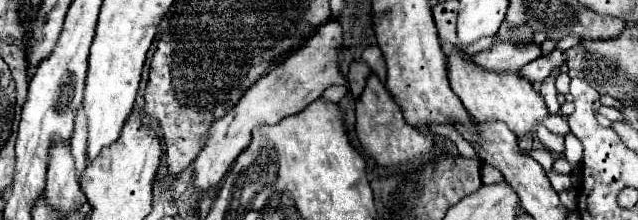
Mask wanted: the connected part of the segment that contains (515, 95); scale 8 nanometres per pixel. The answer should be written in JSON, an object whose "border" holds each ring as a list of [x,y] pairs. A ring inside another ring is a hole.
{"border":[[[453,48],[447,54],[447,76],[453,92],[461,98],[463,106],[477,124],[505,122],[513,134],[523,136],[527,132],[533,132],[535,126],[541,124],[549,114],[543,98],[533,90],[533,84],[519,74],[519,70],[493,74],[493,70],[483,70],[481,66],[475,66],[469,56]]]}

